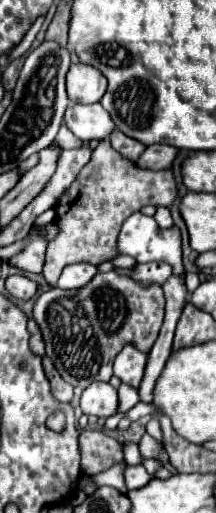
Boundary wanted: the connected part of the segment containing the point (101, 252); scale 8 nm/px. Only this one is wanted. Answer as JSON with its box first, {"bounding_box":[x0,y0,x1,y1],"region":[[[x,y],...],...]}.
{"bounding_box":[42,140,178,286],"region":[[[102,140],[96,146],[96,150],[92,152],[90,162],[80,170],[80,176],[76,178],[72,188],[68,188],[68,192],[54,206],[56,208],[56,224],[58,224],[60,232],[48,244],[48,250],[46,250],[46,262],[44,262],[44,270],[42,270],[46,282],[50,286],[56,286],[56,280],[58,280],[62,268],[68,266],[68,264],[76,264],[76,262],[100,264],[104,260],[110,260],[110,258],[118,256],[118,252],[116,252],[116,236],[120,232],[122,222],[132,212],[138,212],[146,204],[172,206],[176,196],[178,196],[178,186],[176,186],[176,178],[174,178],[172,170],[158,170],[158,172],[154,172],[154,170],[148,170],[148,168],[140,168],[136,162],[128,160],[118,150],[114,150],[110,140]]]}

